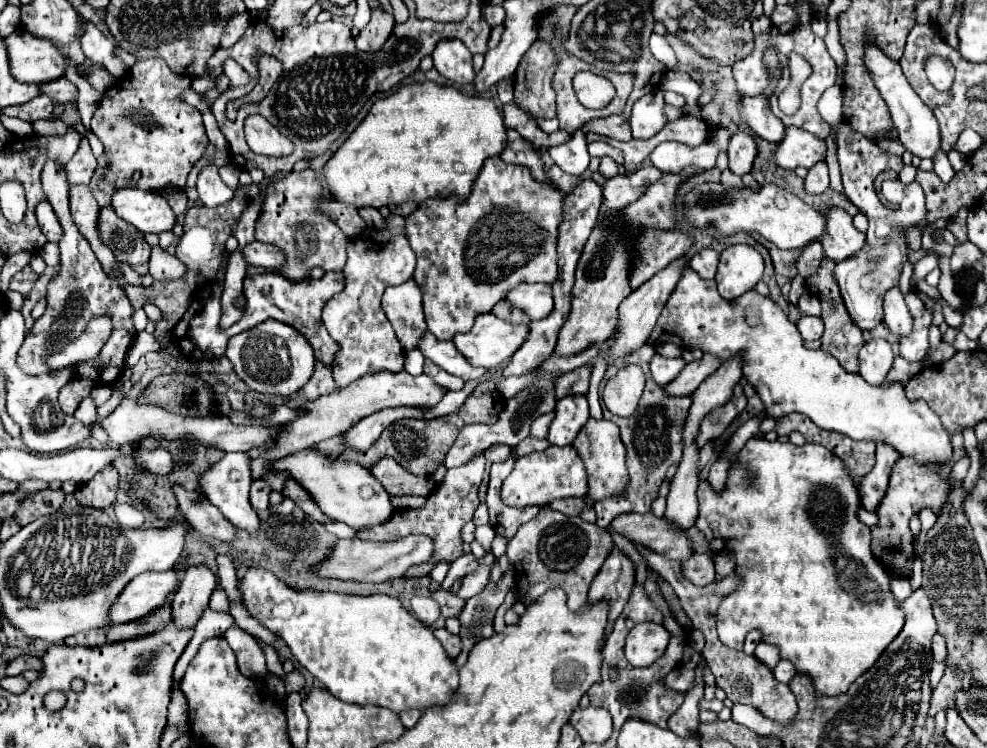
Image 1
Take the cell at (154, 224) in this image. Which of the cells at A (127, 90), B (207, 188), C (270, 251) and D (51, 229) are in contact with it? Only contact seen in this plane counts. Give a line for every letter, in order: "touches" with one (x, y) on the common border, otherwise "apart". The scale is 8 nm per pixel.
A: touches (147, 189)
B: apart
C: apart
D: apart

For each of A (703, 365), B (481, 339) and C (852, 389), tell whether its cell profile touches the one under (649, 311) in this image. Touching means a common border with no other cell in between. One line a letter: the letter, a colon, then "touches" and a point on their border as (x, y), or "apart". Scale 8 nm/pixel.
A: apart
B: apart
C: touches (665, 303)

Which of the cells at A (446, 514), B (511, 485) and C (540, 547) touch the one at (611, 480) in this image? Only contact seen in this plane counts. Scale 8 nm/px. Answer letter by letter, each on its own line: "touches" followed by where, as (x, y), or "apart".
A: apart
B: touches (584, 466)
C: apart

